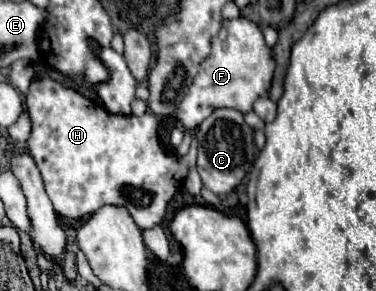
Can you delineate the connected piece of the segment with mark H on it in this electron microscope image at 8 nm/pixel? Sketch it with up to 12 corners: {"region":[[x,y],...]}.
{"region":[[43,77],[27,139],[61,217],[165,217],[195,169],[157,117],[113,115]]}

